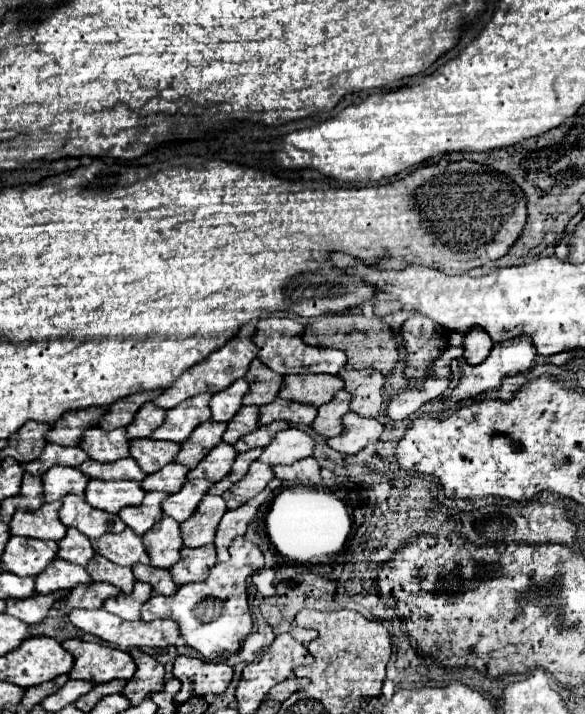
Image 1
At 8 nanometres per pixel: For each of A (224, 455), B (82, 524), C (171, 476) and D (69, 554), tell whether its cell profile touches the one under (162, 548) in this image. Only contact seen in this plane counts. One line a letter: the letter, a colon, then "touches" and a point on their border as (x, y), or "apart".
A: apart
B: apart
C: apart
D: apart

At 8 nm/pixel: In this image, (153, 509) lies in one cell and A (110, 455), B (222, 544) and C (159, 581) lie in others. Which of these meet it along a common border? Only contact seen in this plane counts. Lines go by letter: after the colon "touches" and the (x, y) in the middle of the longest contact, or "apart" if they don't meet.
A: apart
B: apart
C: apart

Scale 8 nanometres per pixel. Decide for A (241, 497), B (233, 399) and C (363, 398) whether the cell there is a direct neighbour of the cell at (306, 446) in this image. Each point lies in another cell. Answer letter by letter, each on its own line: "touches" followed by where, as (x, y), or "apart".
A: touches (264, 462)
B: apart
C: apart

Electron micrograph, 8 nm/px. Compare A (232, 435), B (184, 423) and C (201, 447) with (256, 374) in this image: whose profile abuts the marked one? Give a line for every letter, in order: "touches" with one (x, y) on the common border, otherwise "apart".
A: touches (252, 404)
B: apart
C: apart

